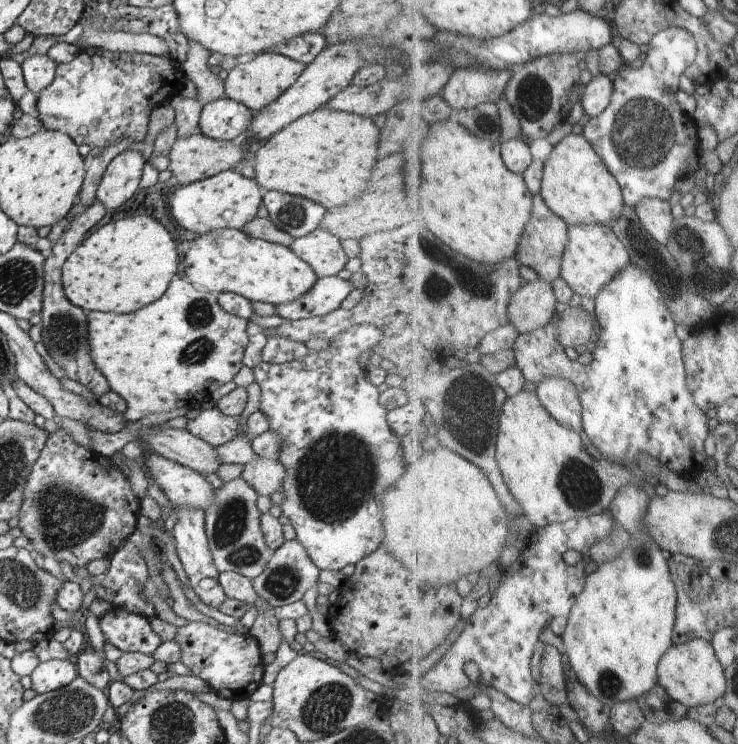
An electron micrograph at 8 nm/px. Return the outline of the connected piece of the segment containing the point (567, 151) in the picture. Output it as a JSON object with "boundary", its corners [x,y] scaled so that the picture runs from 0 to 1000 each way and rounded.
{"boundary":[[[772,180],[752,196],[745,212],[740,215],[741,226],[734,262],[740,266],[743,276],[759,292],[770,296],[771,302],[786,302],[790,300],[828,300],[847,288],[851,277],[847,266],[847,254],[835,238],[835,234],[824,224],[818,212],[808,203],[805,194],[790,180]]]}

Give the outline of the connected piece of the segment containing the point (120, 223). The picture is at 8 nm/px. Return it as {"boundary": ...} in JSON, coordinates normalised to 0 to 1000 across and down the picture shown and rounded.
{"boundary":[[[173,290],[136,304],[92,344],[83,364],[85,392],[98,410],[115,419],[182,421],[222,397],[241,366],[241,355],[244,344],[237,325],[217,298],[203,290]]]}

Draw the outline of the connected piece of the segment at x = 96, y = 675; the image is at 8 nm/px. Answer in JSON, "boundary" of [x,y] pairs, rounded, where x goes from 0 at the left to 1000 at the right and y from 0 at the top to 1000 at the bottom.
{"boundary":[[[119,866],[115,876],[99,884],[104,895],[107,909],[123,922],[134,927],[144,927],[150,919],[148,906],[142,899],[140,884],[129,871]]]}

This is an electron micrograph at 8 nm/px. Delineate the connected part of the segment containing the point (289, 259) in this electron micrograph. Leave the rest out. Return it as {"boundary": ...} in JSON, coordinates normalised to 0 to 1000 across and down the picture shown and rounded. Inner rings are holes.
{"boundary":[[[294,308],[268,317],[249,344],[253,376],[287,395],[318,394],[339,405],[385,410],[408,401],[432,376],[390,331],[336,319],[325,308]]]}

